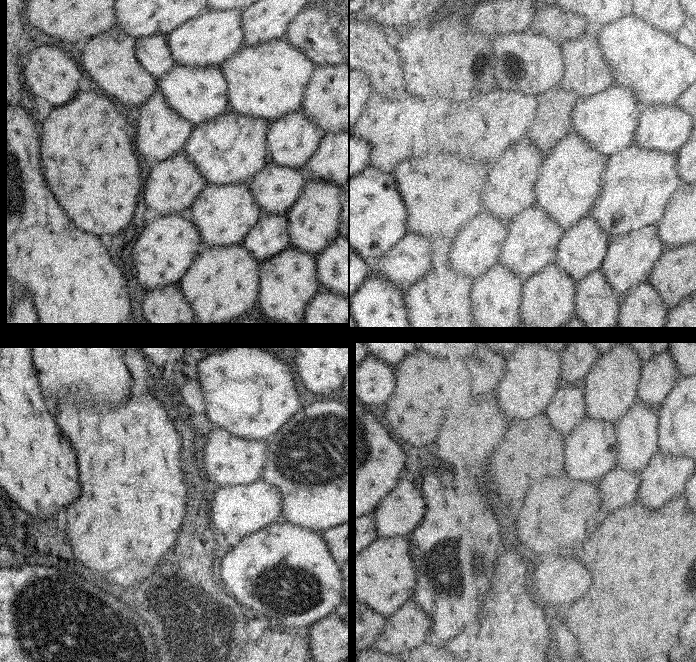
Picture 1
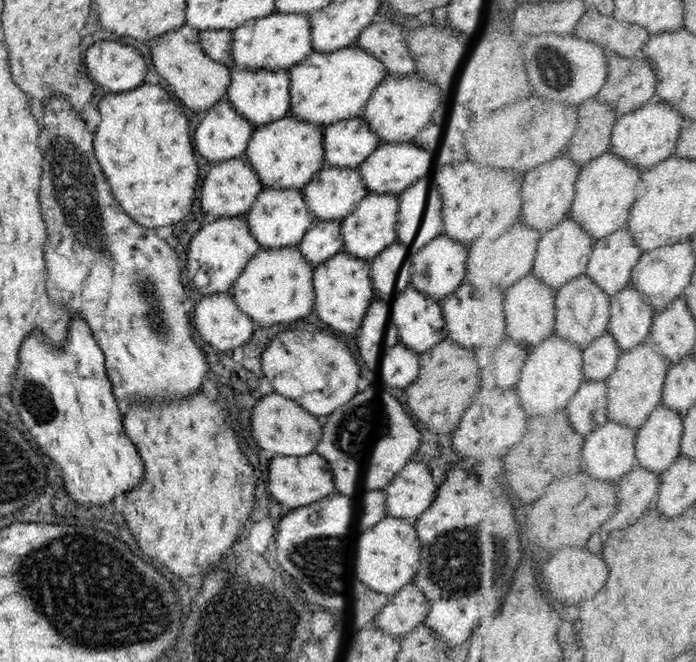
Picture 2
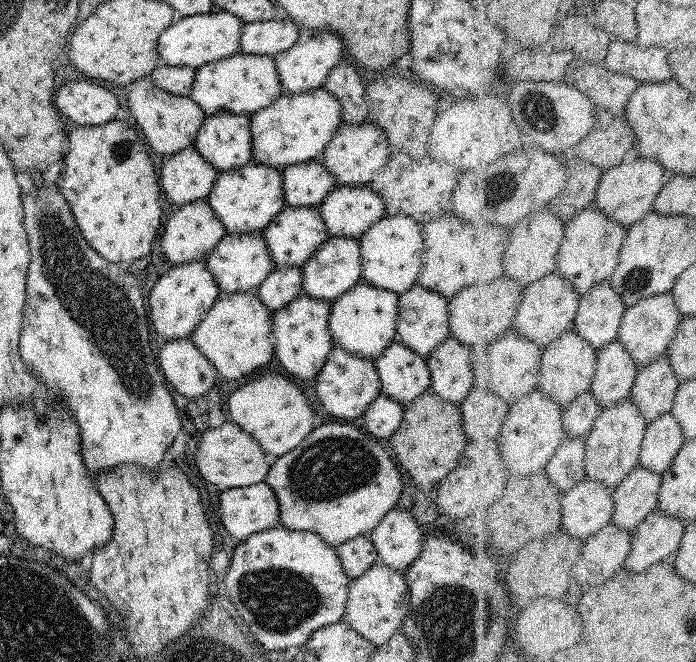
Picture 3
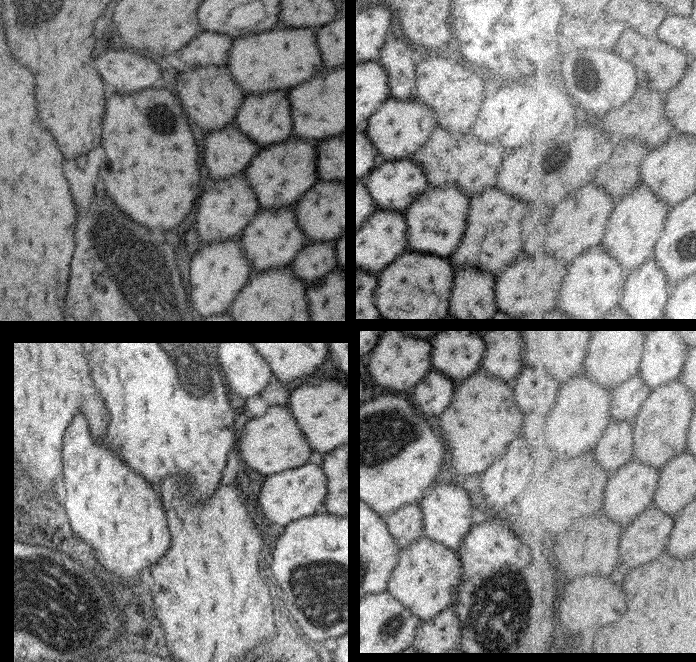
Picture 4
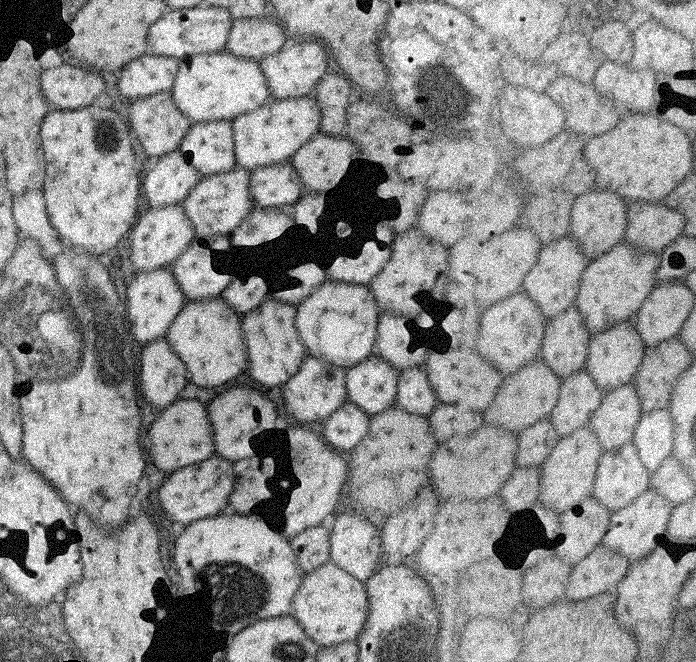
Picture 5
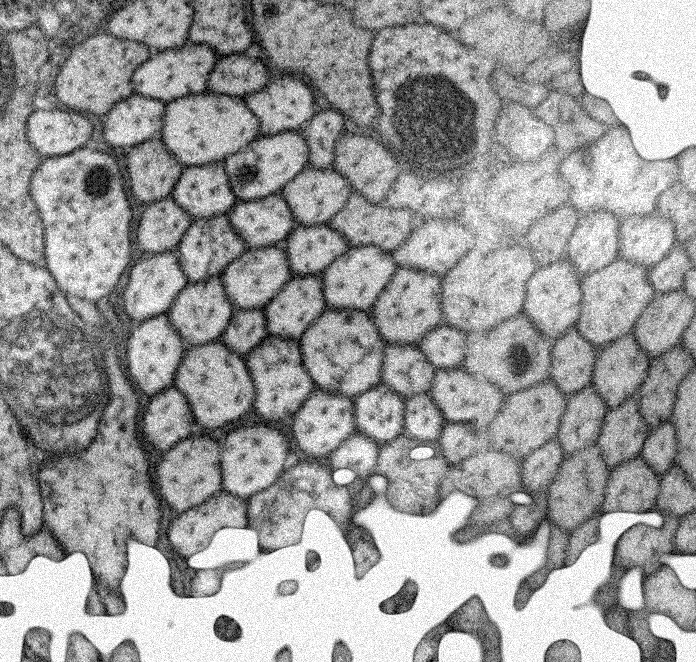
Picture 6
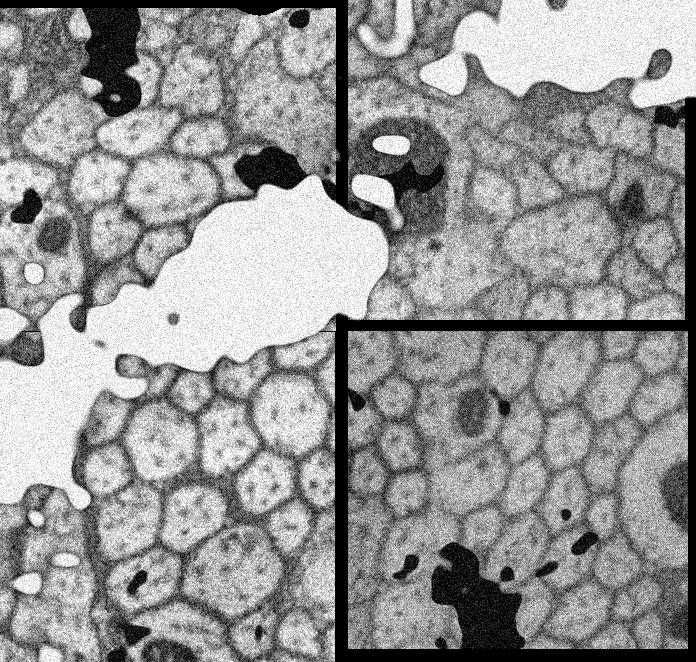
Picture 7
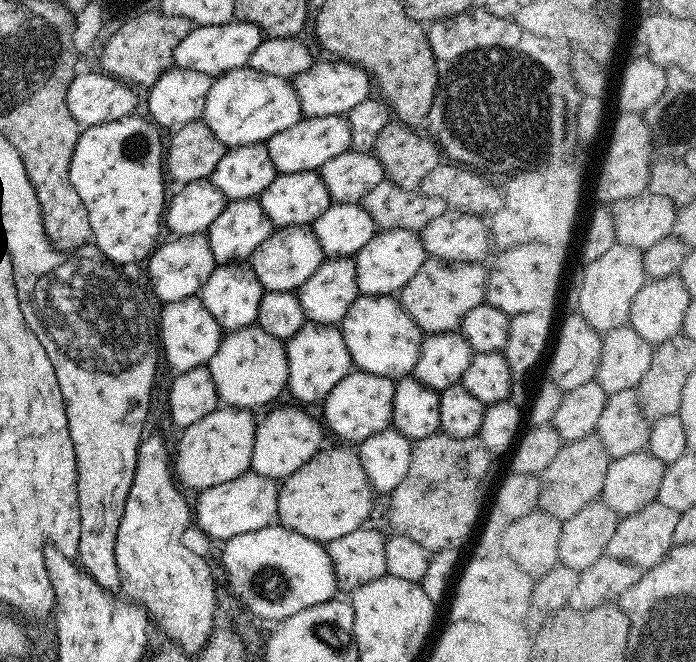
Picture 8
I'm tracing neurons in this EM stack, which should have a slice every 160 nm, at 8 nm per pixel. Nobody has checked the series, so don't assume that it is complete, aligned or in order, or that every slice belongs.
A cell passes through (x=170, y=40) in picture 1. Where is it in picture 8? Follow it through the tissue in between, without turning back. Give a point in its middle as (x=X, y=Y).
(x=244, y=106)

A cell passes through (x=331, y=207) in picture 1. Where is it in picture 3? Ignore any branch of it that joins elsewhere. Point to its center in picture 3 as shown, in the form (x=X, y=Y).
(x=335, y=267)

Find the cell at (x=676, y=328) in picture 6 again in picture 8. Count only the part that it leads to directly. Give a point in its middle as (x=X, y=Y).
(x=659, y=314)

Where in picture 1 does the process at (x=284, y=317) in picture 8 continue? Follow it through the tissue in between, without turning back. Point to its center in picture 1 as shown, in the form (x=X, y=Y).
(x=269, y=235)

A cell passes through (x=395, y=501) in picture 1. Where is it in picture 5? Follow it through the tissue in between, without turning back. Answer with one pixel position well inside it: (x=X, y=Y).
(x=354, y=545)

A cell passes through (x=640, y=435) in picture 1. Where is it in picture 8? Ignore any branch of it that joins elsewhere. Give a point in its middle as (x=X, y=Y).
(x=584, y=539)

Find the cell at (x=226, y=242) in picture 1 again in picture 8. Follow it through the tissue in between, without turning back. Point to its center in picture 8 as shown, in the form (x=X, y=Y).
(x=232, y=295)

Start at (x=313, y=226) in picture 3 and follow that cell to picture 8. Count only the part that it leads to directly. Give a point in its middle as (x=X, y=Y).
(x=287, y=259)

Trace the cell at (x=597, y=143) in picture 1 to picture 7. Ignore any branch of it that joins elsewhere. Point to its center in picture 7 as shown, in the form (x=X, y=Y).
(x=549, y=312)

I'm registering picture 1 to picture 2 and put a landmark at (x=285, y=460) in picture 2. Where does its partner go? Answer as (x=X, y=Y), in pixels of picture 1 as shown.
(x=219, y=495)

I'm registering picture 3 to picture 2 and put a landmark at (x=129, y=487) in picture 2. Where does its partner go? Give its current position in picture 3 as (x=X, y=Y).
(x=97, y=514)

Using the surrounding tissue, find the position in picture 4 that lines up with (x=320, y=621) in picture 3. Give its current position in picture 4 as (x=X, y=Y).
(x=376, y=584)

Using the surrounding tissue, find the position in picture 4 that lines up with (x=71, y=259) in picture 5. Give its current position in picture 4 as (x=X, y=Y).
(x=125, y=253)

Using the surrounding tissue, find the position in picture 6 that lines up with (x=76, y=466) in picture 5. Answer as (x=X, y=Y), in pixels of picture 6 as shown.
(x=98, y=501)

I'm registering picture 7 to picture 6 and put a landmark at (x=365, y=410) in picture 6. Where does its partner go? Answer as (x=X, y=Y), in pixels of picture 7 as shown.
(x=317, y=460)

